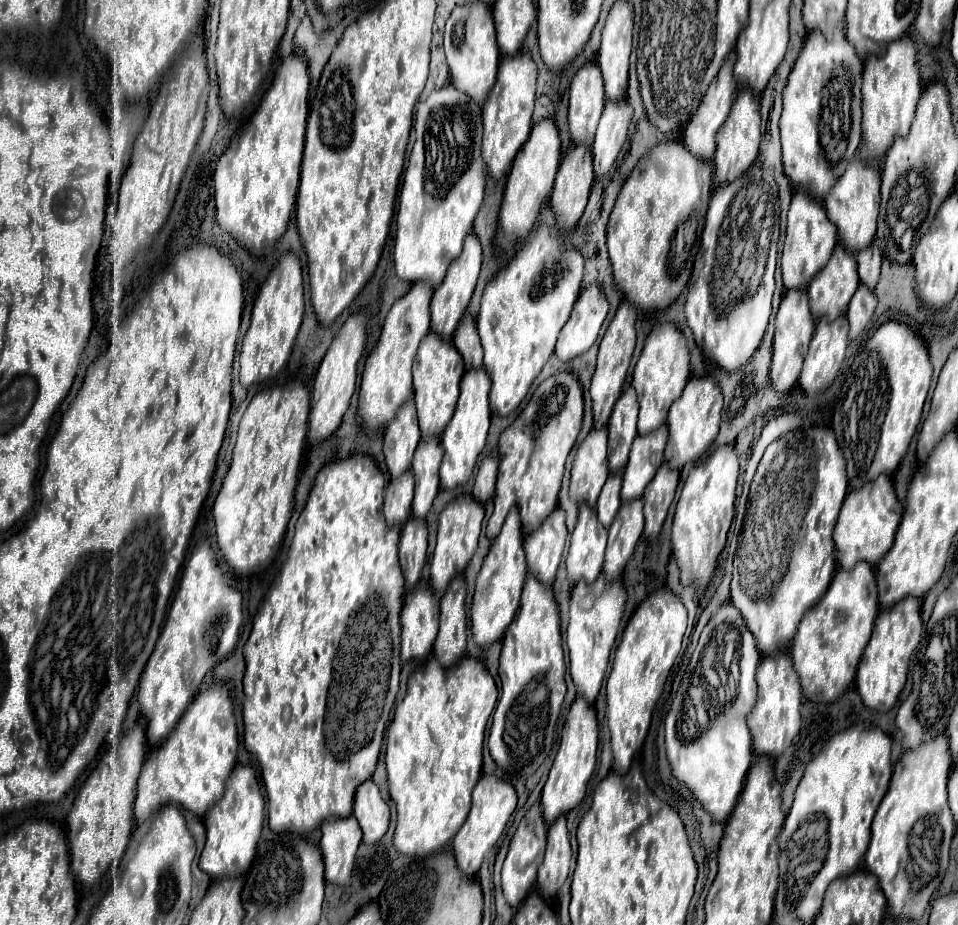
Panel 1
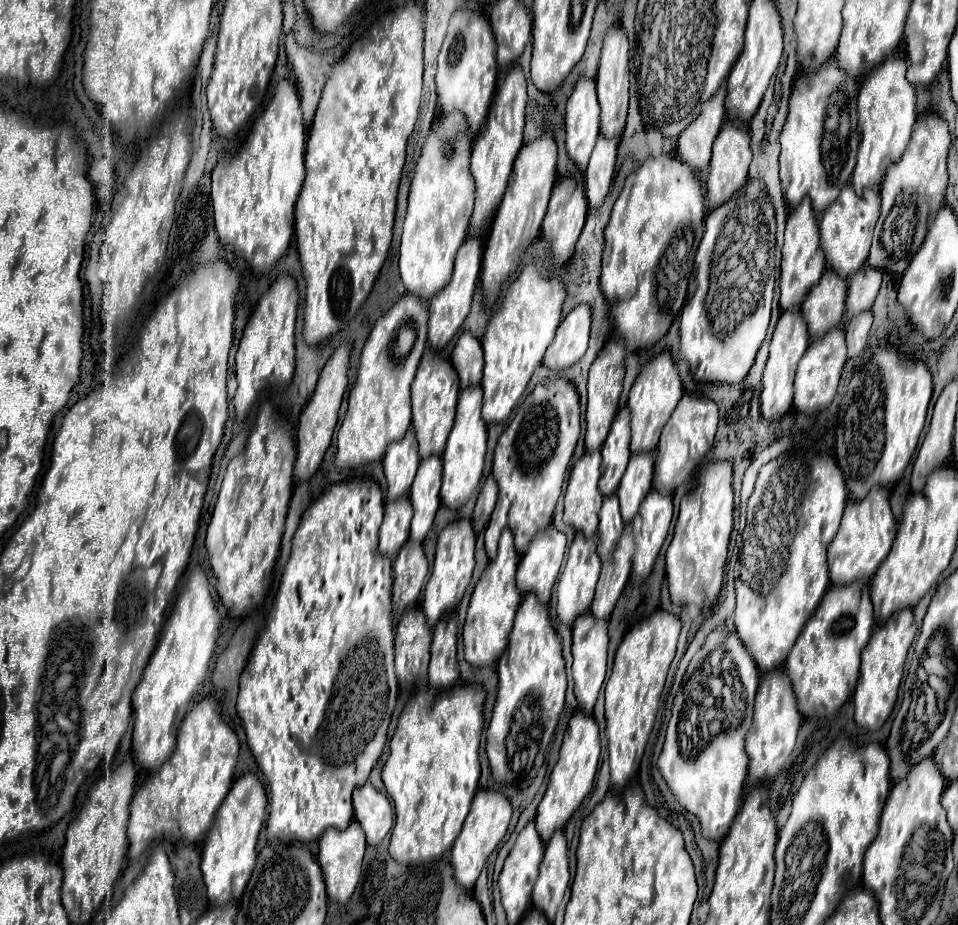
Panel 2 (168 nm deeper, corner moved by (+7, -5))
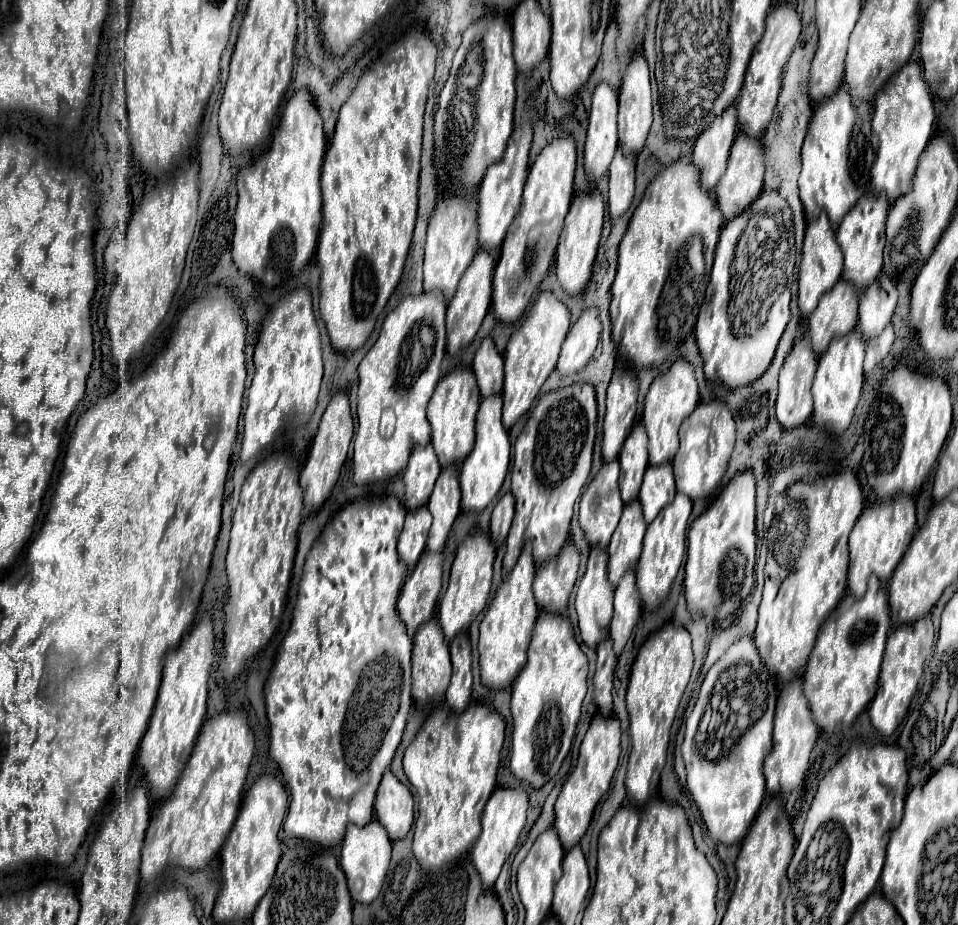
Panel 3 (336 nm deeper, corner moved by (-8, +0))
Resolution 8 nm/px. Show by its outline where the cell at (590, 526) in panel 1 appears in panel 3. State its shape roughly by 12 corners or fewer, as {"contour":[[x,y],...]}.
{"contour":[[591,548],[575,610],[583,642],[609,630],[613,588],[607,552]]}

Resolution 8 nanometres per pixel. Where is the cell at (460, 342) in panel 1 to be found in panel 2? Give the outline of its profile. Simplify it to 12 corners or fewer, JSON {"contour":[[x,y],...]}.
{"contour":[[464,331],[452,351],[462,389],[480,385],[484,353]]}

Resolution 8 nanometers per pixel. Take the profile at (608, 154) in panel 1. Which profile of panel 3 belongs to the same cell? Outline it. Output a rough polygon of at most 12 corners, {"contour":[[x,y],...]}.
{"contour":[[617,148],[609,166],[609,214],[621,216],[635,190],[635,156]]}

